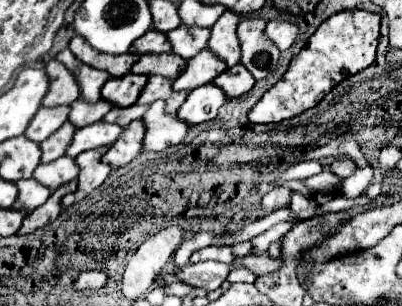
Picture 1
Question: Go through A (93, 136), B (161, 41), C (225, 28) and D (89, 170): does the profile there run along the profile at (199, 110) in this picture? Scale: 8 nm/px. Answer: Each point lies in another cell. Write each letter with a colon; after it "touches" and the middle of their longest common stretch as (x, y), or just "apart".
A: apart
B: apart
C: apart
D: apart

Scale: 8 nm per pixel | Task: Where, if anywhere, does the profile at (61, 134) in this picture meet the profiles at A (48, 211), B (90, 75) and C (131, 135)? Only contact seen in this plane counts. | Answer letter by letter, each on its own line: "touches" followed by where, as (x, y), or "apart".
A: apart
B: apart
C: apart

